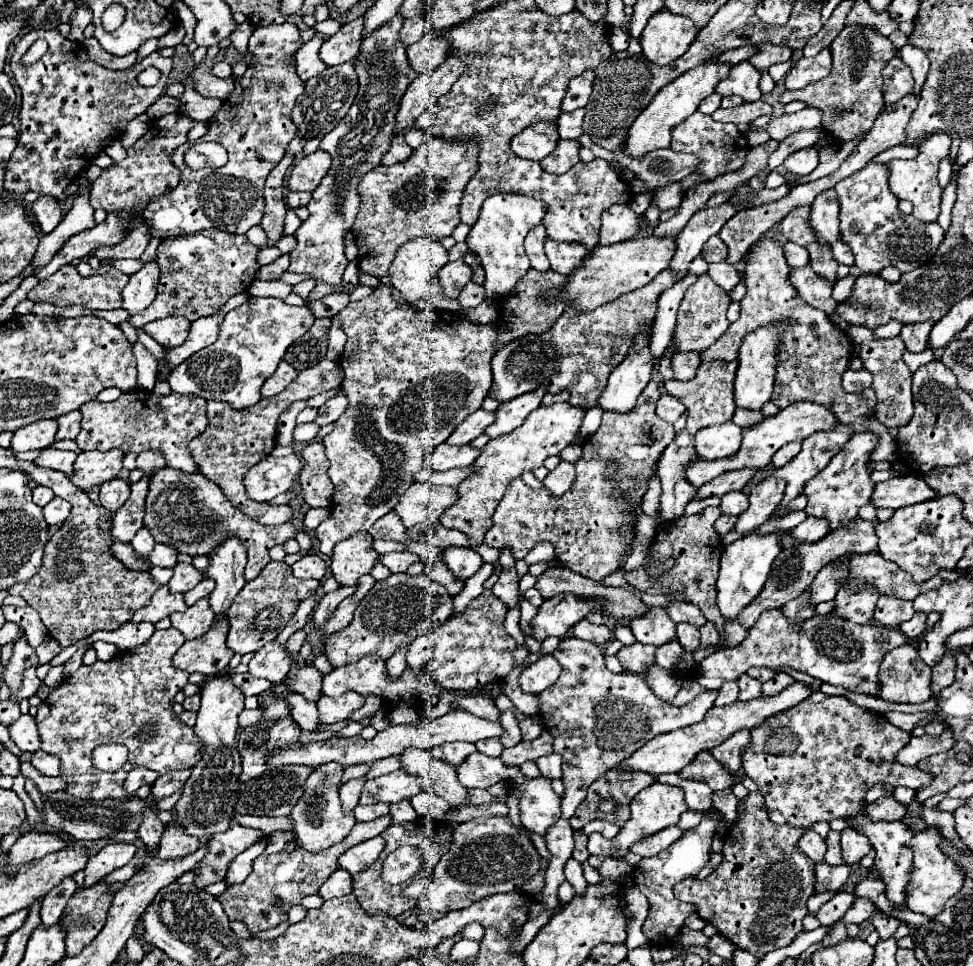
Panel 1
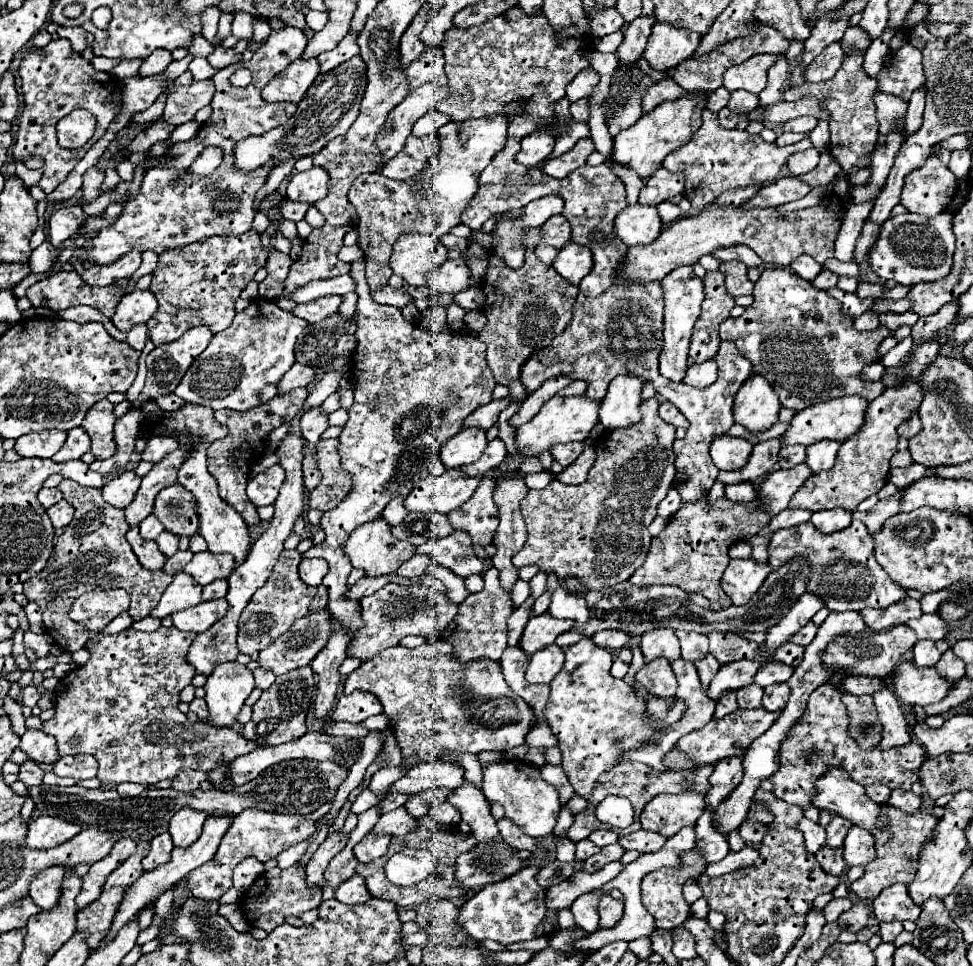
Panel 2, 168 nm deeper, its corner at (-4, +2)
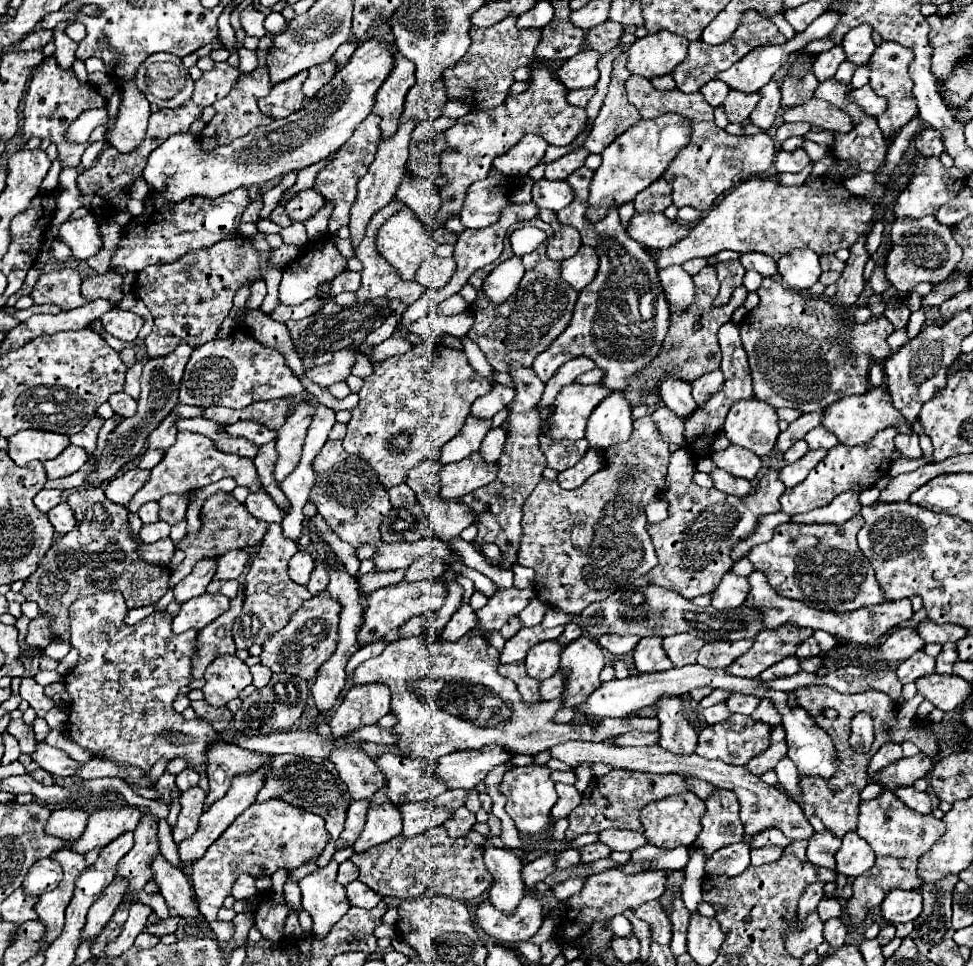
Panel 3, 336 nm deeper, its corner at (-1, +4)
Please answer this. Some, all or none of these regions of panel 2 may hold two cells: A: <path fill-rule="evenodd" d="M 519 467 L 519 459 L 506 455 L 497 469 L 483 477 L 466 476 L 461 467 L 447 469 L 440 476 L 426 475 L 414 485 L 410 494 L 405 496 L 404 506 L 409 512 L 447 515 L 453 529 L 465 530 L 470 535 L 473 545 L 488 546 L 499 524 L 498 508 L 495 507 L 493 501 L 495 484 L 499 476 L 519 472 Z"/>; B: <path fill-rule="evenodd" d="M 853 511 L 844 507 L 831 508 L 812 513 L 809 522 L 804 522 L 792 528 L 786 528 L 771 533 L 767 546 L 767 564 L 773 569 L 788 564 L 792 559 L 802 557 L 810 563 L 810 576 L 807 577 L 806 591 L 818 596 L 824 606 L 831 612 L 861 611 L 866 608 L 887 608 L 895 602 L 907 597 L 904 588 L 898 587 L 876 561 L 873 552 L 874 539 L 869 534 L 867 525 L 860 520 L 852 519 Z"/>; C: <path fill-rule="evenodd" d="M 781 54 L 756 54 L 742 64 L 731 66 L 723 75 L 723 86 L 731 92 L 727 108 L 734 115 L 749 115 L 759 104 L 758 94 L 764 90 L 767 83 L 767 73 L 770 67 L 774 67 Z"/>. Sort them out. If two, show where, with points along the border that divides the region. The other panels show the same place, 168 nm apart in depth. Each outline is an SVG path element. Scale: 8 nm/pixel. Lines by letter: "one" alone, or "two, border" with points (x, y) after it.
A: two, border (482, 477), (473, 494), (456, 509), (446, 514)
B: two, border (809, 521), (823, 532), (842, 529), (853, 521)
C: two, border (731, 93), (735, 89), (745, 89), (757, 94)

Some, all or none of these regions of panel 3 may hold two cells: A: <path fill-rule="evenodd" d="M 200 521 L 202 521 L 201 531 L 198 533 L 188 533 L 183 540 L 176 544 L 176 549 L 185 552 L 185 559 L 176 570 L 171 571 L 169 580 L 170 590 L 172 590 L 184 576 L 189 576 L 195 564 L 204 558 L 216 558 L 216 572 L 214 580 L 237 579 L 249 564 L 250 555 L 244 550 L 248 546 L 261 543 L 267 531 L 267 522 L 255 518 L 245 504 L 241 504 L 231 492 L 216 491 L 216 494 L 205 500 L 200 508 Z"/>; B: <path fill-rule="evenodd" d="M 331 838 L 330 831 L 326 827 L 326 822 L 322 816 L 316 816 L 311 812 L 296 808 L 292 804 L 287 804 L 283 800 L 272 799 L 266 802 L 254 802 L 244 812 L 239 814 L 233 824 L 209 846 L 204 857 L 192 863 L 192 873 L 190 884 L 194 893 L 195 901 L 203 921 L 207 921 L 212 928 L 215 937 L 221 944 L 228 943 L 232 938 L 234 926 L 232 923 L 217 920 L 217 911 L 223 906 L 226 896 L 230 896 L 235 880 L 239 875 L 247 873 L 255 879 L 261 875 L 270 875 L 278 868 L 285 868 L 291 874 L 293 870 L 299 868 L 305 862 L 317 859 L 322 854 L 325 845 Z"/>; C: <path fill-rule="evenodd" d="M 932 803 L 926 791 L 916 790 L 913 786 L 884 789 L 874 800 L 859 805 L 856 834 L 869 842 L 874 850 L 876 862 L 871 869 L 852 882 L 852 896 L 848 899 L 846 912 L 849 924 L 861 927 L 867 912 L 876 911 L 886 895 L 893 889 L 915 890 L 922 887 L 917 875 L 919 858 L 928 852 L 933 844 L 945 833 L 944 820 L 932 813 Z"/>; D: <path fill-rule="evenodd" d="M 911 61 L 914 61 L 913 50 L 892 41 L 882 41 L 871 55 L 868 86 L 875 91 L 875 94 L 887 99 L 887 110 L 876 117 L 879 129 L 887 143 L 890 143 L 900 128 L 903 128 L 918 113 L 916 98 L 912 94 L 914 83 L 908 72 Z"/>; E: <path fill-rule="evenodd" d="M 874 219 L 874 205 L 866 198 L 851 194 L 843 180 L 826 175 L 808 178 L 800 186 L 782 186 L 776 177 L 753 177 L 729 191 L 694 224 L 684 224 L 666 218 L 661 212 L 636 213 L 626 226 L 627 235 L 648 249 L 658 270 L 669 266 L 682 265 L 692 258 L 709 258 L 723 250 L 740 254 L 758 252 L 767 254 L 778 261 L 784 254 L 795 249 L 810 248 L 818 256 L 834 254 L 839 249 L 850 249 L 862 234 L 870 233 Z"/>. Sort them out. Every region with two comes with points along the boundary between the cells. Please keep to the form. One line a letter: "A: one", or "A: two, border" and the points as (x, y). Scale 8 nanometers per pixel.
A: two, border (243, 549), (231, 549), (215, 557)
B: one
C: two, border (894, 790), (893, 792), (912, 809), (930, 814)
D: one
E: two, border (690, 225), (689, 231), (679, 241), (666, 248), (648, 249)

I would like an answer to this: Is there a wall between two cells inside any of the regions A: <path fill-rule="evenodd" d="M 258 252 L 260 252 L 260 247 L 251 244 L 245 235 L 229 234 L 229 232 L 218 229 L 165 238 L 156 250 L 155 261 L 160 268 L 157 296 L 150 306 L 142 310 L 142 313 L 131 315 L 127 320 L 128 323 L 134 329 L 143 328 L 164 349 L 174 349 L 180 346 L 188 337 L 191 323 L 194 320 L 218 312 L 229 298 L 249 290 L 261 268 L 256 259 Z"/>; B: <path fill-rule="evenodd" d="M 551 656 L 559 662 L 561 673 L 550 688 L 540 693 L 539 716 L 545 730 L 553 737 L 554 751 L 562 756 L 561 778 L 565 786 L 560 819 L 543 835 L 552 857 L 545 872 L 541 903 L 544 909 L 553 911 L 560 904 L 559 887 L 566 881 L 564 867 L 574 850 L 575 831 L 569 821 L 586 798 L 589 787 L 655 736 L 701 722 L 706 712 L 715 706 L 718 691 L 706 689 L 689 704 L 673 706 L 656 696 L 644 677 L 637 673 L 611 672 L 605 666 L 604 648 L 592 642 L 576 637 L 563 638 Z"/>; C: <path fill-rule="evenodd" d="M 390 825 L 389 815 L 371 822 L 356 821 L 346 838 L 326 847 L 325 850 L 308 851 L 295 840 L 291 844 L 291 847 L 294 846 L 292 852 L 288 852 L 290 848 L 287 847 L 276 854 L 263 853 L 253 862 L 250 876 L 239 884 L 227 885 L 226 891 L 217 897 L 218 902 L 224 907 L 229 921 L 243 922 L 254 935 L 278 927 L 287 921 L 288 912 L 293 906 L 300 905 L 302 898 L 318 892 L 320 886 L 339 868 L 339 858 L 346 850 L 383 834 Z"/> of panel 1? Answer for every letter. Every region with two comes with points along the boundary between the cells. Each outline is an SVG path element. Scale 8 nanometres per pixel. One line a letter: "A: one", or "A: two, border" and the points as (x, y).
A: two, border (191, 322), (180, 314), (168, 315), (154, 319), (142, 327)
B: one
C: one

